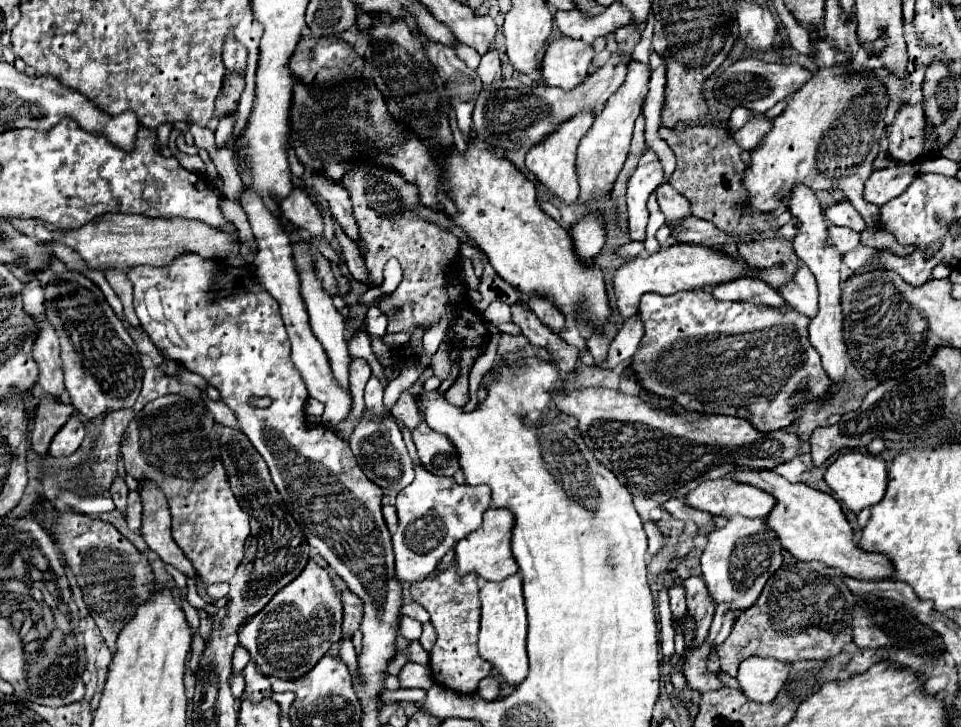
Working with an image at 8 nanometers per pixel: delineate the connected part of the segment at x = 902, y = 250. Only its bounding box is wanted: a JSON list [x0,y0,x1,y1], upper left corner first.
[860,227,916,256]

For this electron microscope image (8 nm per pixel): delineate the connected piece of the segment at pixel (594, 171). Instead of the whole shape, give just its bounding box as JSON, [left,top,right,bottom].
[577,61,651,205]

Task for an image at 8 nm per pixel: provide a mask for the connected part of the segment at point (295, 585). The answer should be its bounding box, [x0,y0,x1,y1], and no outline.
[239,559,343,679]

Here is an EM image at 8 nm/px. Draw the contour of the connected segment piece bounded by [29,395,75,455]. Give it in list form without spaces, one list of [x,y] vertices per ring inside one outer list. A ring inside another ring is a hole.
[[[45,395],[37,409],[35,409],[35,421],[33,421],[33,427],[31,427],[31,445],[37,453],[45,455],[47,449],[49,449],[49,443],[51,443],[51,437],[67,423],[69,415],[73,413],[73,405],[71,403],[63,403],[63,401],[57,401],[49,395]]]

